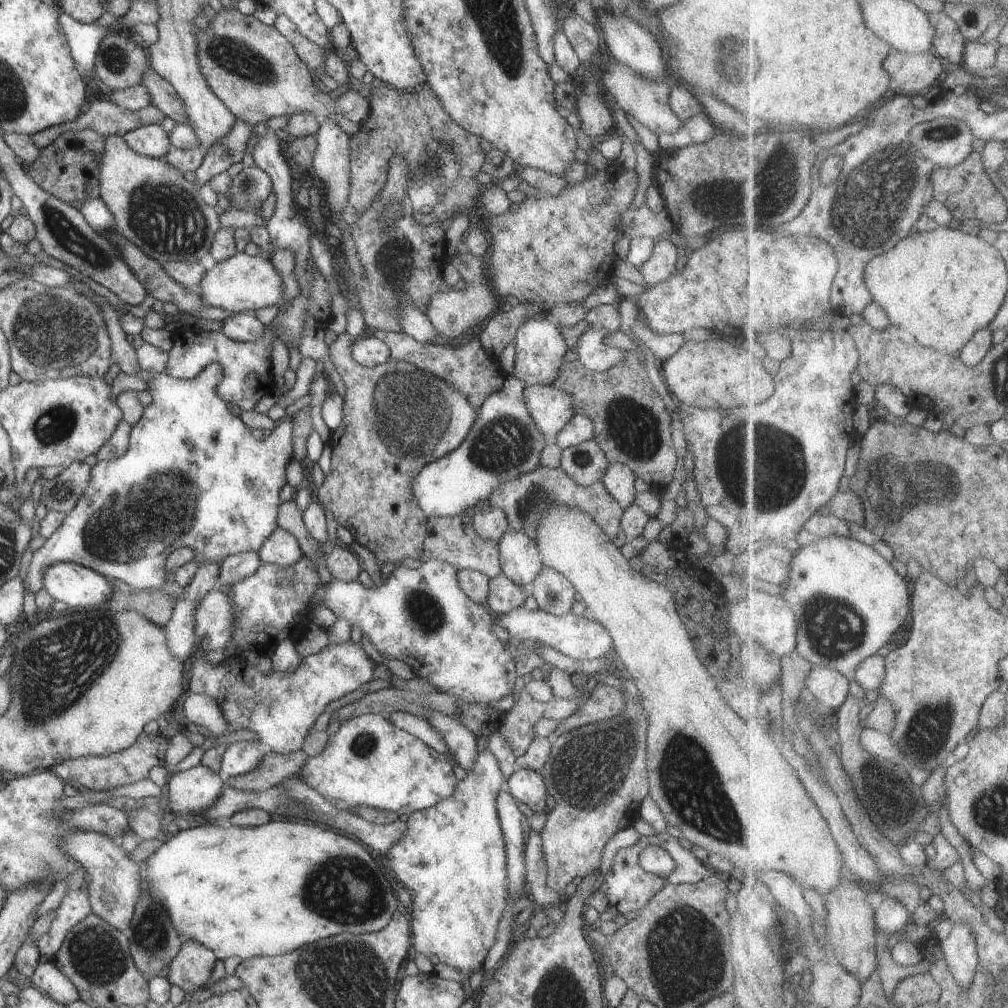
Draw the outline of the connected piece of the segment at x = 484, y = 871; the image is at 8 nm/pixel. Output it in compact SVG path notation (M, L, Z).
M487 746L476 754L473 769L466 772L448 798L409 815L404 836L382 855L388 858L390 870L400 884L411 893L412 953L438 956L440 963L470 978L483 968L486 955L496 944L499 923L509 898L506 845L497 813L498 793L506 791L508 785L498 760Z

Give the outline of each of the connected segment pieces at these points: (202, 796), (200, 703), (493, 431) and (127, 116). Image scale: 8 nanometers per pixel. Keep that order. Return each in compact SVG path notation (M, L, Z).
M199 764L185 771L172 773L165 793L171 798L175 808L195 814L196 811L212 806L224 785L220 773L213 773Z
M190 693L187 700L184 700L184 718L188 719L188 728L204 726L217 736L222 735L227 731L226 721L221 715L218 703L206 695L197 695Z
M513 374L506 376L502 388L486 398L480 406L476 420L462 444L450 454L423 466L415 476L410 491L426 516L457 517L470 514L480 505L488 504L490 495L502 482L518 478L518 475L540 466L541 452L548 442L531 417L523 397L524 387L524 382L520 382Z
M95 101L87 112L80 114L73 121L52 125L46 130L32 134L31 137L40 148L48 146L63 132L79 131L85 128L93 128L98 134L105 137L108 135L123 137L127 132L141 126L162 126L164 117L165 114L152 104L142 110L131 111L119 107L112 101Z

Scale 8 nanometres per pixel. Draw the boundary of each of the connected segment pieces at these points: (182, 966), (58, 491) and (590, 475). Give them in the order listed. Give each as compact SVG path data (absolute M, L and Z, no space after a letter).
M184 941L180 952L169 964L168 982L184 992L193 993L210 980L219 958L205 946L194 941Z
M76 461L67 466L61 475L43 480L39 502L48 511L67 513L77 505L78 499L89 485L92 467L85 461Z
M594 438L562 451L560 468L582 486L601 480L610 464Z

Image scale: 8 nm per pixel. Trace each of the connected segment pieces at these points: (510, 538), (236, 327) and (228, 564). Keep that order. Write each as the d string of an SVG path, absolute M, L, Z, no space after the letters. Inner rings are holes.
M509 525L498 542L501 574L524 588L531 588L543 571L537 544L523 532L513 531Z
M238 313L230 315L222 321L220 332L238 342L252 342L262 338L265 326L254 313Z
M248 551L238 553L226 558L219 566L219 577L224 583L224 589L230 588L246 577L252 576L261 565L261 558L258 553Z

